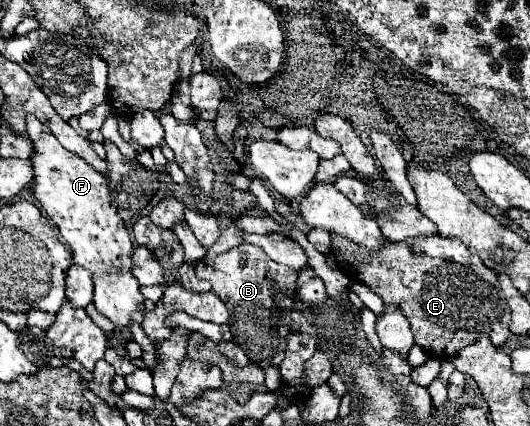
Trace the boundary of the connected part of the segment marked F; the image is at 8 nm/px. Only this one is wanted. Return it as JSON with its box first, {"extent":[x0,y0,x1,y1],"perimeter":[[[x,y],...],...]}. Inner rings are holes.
{"extent":[26,115,144,329],"perimeter":[[[34,115],[26,117],[26,131],[34,145],[34,155],[30,157],[34,165],[32,191],[46,217],[58,227],[62,241],[72,251],[74,263],[86,267],[94,281],[96,309],[106,315],[118,329],[130,327],[132,321],[142,323],[144,317],[144,297],[140,285],[132,275],[132,249],[134,243],[126,231],[124,221],[118,217],[116,207],[110,203],[108,179],[88,165],[76,153],[64,149],[50,129],[36,121]]]}

